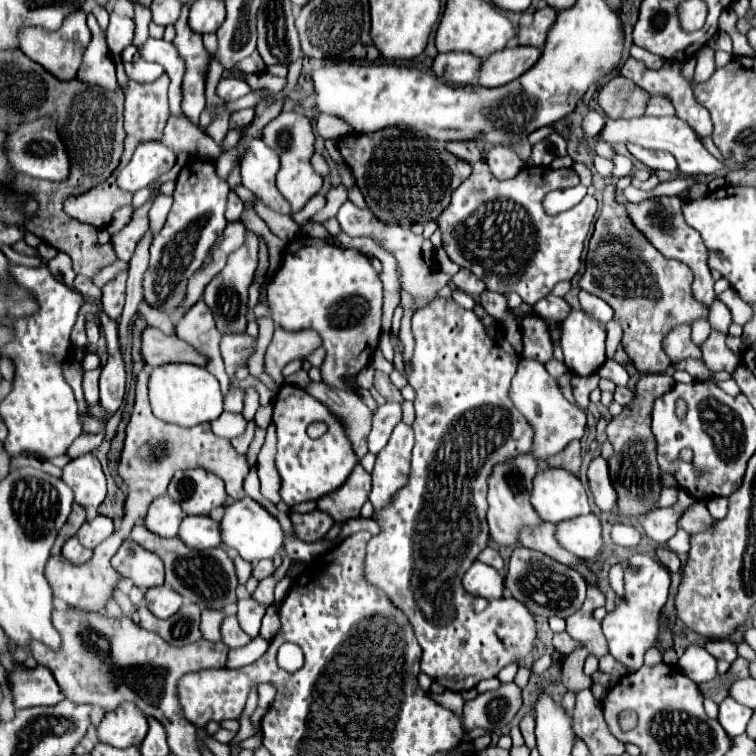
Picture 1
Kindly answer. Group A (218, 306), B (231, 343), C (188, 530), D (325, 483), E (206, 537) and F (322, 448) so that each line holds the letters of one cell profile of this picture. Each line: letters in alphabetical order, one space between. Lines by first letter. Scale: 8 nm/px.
A
B
C E
D F

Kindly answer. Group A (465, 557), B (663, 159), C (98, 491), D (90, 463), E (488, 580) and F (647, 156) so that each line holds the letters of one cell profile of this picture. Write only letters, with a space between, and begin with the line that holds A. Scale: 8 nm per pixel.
A
B F
C D
E

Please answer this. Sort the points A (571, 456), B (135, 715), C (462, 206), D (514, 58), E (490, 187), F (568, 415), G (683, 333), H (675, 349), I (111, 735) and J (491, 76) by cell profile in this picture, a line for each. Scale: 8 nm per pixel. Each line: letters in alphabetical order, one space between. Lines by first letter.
A
B I
C E
D J
F
G H

